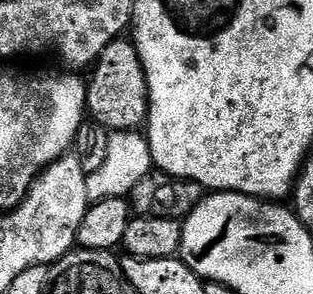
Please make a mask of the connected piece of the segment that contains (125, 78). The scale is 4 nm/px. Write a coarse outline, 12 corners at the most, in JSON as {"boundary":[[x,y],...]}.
{"boundary":[[113,39],[86,88],[89,118],[111,133],[150,118],[137,47]]}

